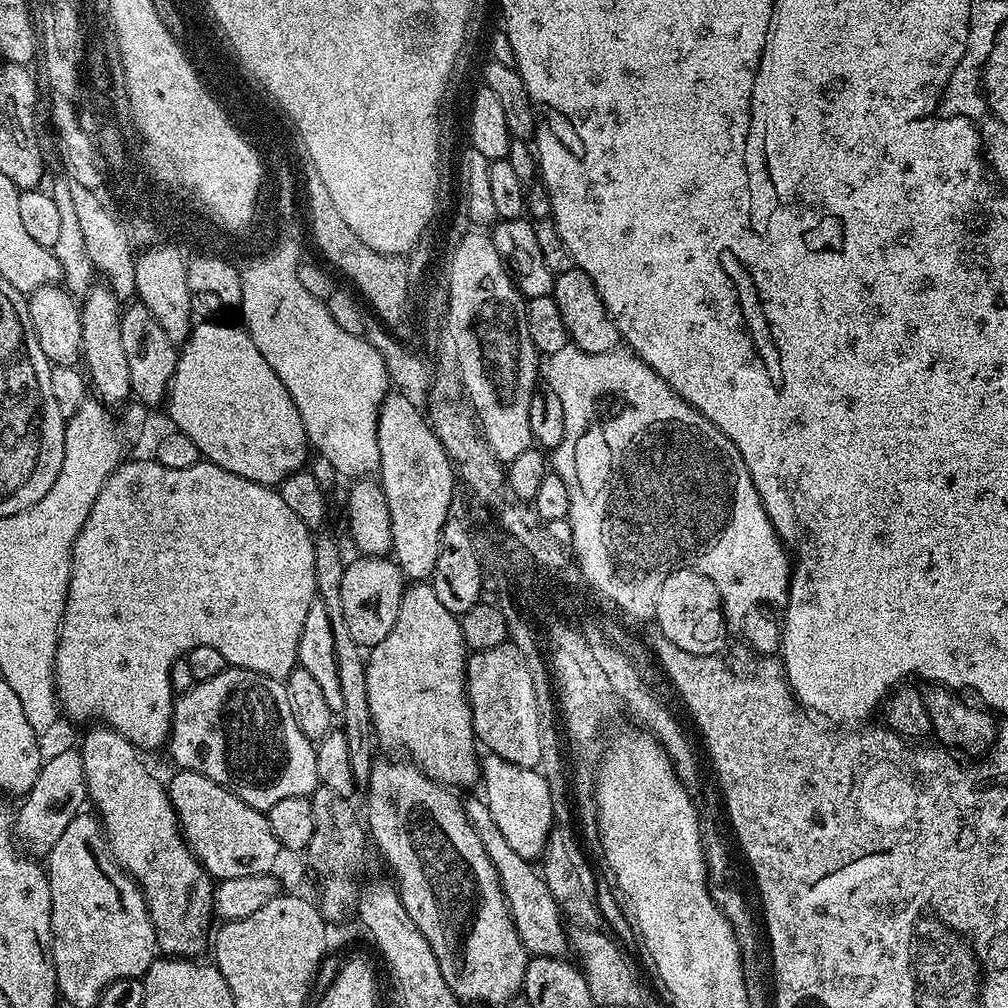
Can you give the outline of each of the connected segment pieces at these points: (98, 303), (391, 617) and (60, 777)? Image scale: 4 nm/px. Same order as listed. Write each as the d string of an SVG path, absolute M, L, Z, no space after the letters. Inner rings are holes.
M96 282L88 289L87 296L80 304L82 318L82 364L86 369L87 379L95 395L105 405L123 405L132 396L130 386L130 366L126 366L126 349L122 347L122 326L120 313L122 301L112 293L107 283ZM88 367L88 368L87 368ZM125 399L125 400L124 400ZM124 400L124 401L123 401Z
M360 554L355 558L357 560L349 559L345 563L342 574L342 614L346 618L346 630L350 630L350 638L354 638L361 648L371 650L375 644L382 642L382 638L386 638L386 634L390 634L390 630L394 630L394 622L398 622L406 577L395 559L388 556Z
M79 751L72 752L56 752L51 757L45 759L44 764L40 768L38 774L38 782L34 782L34 786L26 793L24 805L21 806L20 812L14 816L14 835L22 845L23 851L33 858L47 857L50 850L54 850L54 842L58 842L58 838L62 838L62 833L66 831L66 826L70 826L70 822L75 816L81 815L83 804L88 800L88 787L86 786L86 770L84 769L84 760L80 757Z

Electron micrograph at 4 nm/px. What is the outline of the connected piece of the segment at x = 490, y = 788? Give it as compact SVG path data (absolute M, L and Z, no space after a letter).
M488 754L481 759L480 775L484 784L482 799L502 838L510 842L510 847L520 857L530 862L539 861L547 849L547 839L555 821L550 788L541 772L535 768L514 766L514 762L506 762L506 758Z

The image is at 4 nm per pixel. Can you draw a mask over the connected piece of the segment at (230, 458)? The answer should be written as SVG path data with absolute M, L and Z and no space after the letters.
M224 322L197 323L193 327L191 336L184 341L179 349L176 358L176 372L172 376L172 387L166 397L166 409L168 408L168 416L172 419L171 427L177 432L187 434L198 446L201 457L207 463L222 466L222 470L230 470L230 474L238 474L250 482L278 486L290 473L301 471L309 463L310 445L304 423L286 390L286 386L282 386L282 378L278 378L278 374L274 374L274 370L270 370L270 362L266 362L266 358L262 358L262 350L258 350L258 346L254 346L251 334L243 327L237 326L235 328L232 324L220 323Z

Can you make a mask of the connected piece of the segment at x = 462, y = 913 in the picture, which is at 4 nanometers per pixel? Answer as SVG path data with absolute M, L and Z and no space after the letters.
M392 758L392 761L373 759L366 791L366 828L371 843L372 840L376 843L377 850L392 867L406 914L414 918L414 926L418 926L426 942L430 942L434 958L438 958L438 970L442 970L442 978L446 978L446 986L450 986L461 1002L481 1000L484 1004L500 1004L516 995L519 997L530 953L524 949L522 938L518 938L498 870L494 870L494 862L490 862L490 856L486 854L482 838L478 838L475 826L468 821L461 797L456 797L459 795L453 789L431 780L415 764L400 758Z

